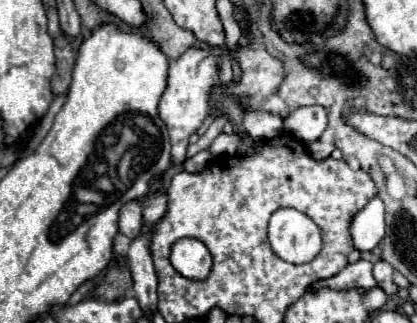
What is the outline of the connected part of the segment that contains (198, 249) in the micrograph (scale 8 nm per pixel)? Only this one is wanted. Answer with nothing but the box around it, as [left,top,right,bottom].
[169,238,213,282]

